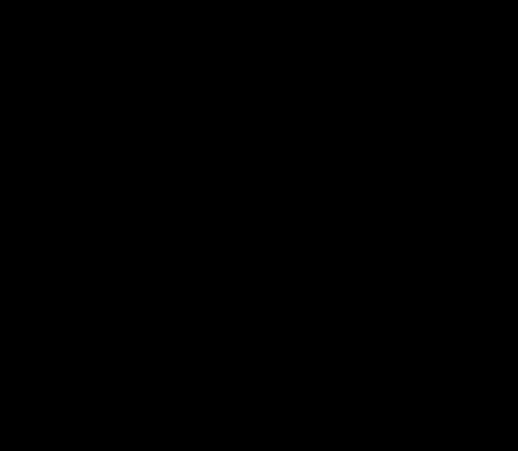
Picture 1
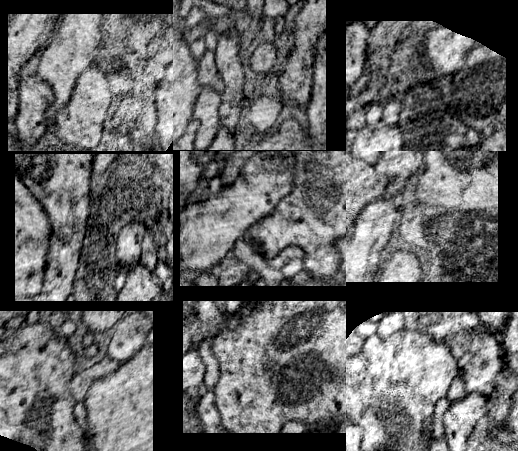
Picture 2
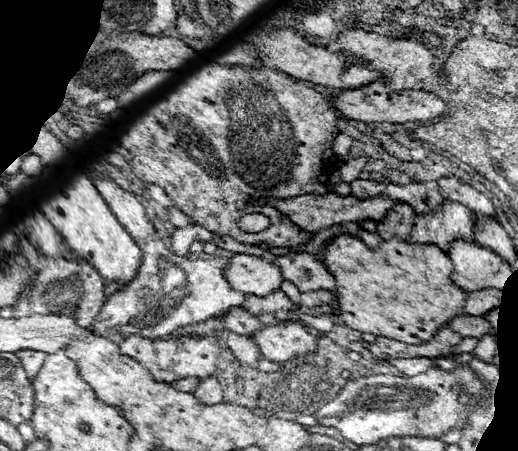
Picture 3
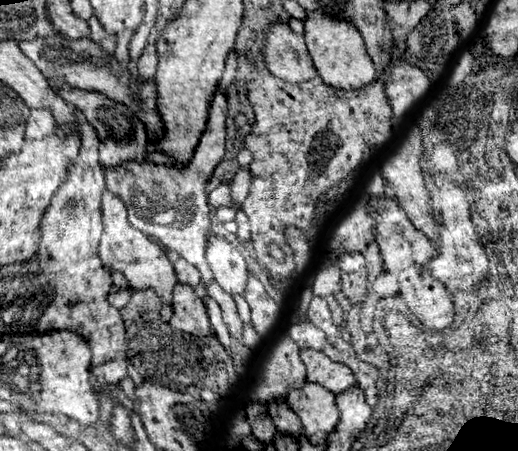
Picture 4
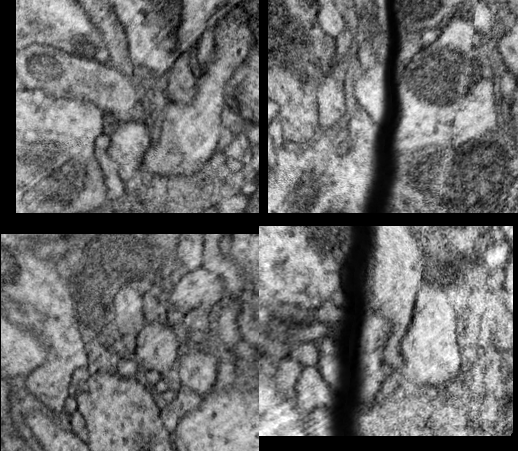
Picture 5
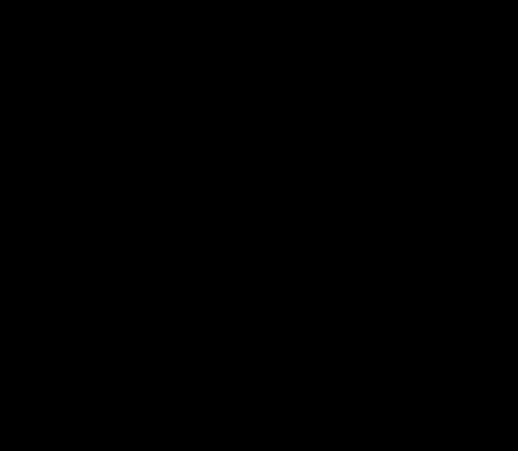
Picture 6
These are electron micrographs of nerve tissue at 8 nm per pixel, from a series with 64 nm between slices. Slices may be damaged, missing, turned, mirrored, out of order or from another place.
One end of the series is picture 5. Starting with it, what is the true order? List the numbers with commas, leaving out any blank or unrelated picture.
5, 2, 3, 4

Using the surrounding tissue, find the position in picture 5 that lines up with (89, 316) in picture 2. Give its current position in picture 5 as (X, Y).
(145, 353)

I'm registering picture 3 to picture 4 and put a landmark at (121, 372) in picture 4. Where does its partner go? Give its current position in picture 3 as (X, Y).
(288, 427)

